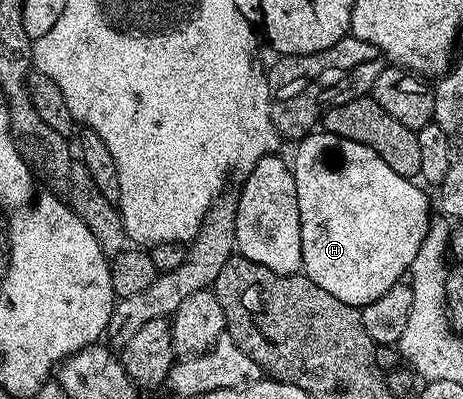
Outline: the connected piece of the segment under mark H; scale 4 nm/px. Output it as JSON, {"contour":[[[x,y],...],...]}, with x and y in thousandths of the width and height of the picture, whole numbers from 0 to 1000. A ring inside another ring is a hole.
{"contour":[[[676,328],[665,341],[646,346],[641,363],[648,366],[639,373],[639,396],[629,396],[626,411],[644,469],[644,539],[648,541],[648,576],[652,579],[652,649],[657,652],[652,682],[659,694],[667,694],[678,709],[687,709],[687,719],[695,719],[695,729],[721,739],[721,749],[739,749],[739,759],[756,759],[771,769],[808,759],[808,749],[834,739],[834,729],[842,729],[851,717],[866,712],[870,694],[864,692],[870,684],[875,692],[888,677],[894,649],[903,639],[903,619],[911,619],[911,599],[920,599],[924,586],[929,561],[924,494],[898,466],[901,456],[892,446],[860,439],[860,429],[847,426],[836,414],[834,398],[825,398],[825,388],[816,388],[795,363],[765,358],[756,348],[739,348],[730,338],[698,328]]]}

